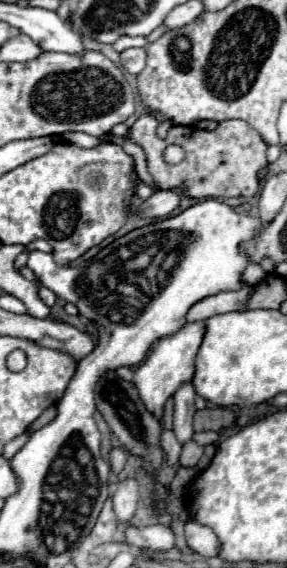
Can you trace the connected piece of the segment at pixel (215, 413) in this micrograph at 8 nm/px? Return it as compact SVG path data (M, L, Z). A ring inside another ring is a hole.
M206 408L206 410L198 410L194 414L194 430L214 430L220 432L224 428L228 428L230 424L234 424L236 414L228 408Z

